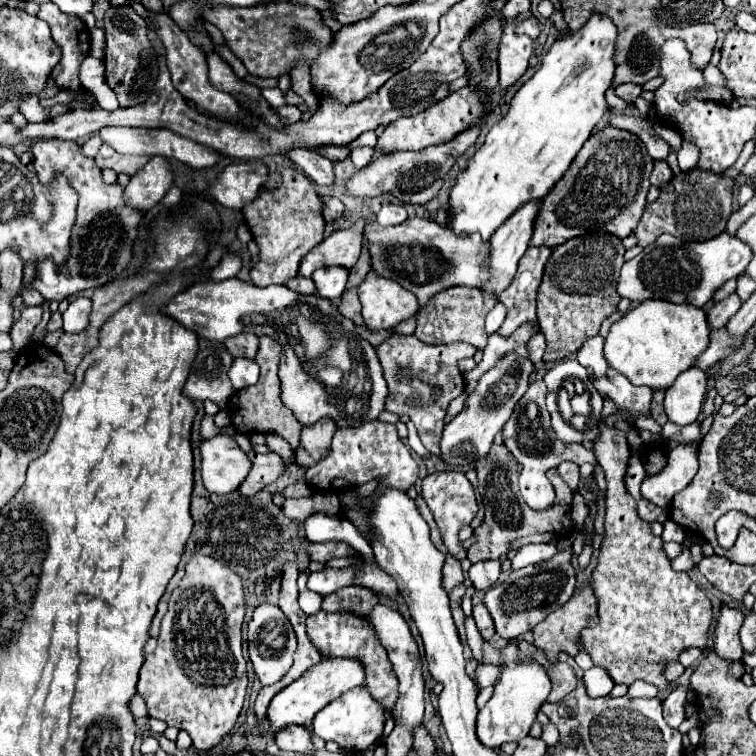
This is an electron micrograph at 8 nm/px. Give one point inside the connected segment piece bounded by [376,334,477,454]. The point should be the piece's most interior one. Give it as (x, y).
(430, 365)

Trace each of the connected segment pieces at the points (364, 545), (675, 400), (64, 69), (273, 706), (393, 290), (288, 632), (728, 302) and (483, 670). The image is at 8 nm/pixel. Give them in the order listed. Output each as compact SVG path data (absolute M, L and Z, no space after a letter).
M314 514L304 522L304 528L306 528L306 536L310 542L328 542L328 540L346 542L362 556L362 560L376 564L370 544L360 536L360 532L346 518L342 520L340 516Z
M690 368L676 378L666 390L664 408L670 422L686 426L696 422L706 394L706 374L700 368Z
M52 2L40 4L38 18L44 20L44 22L50 26L52 38L54 38L54 42L56 42L56 44L60 46L60 50L62 50L62 58L60 58L60 62L58 62L58 64L54 66L54 70L52 70L52 80L54 80L54 84L58 86L60 92L72 92L72 94L74 94L74 102L68 104L68 108L70 108L70 110L96 108L96 98L94 98L94 94L90 94L90 92L88 92L86 88L82 88L82 84L80 84L80 64L84 62L84 58L88 58L88 50L90 50L90 44L88 44L90 34L88 34L86 24L84 24L78 16L70 16L70 14L60 12L58 6L54 6Z
M322 658L316 666L312 666L312 670L306 670L296 682L292 682L288 688L284 688L272 698L268 712L266 712L270 726L272 726L270 732L276 732L290 724L310 726L316 712L320 712L328 702L332 702L346 690L354 686L362 686L364 678L366 678L364 664L358 658L356 660L354 658L352 660L350 658Z
M376 272L366 274L358 286L362 316L370 330L394 328L400 322L418 314L420 304L410 290L404 290L396 280L378 276Z
M274 604L256 606L252 620L248 622L248 652L254 672L260 678L262 686L278 682L288 672L288 668L292 666L294 650L296 650L296 634L288 618L284 618L284 612Z
M730 294L726 300L716 302L710 310L708 310L708 324L710 328L724 328L728 324L728 320L740 310L742 302L738 294Z
M481 664L477 667L475 674L480 688L494 686L500 675L500 666Z

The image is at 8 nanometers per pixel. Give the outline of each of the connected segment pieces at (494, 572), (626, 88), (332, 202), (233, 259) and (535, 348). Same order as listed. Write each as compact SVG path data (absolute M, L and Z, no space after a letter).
M484 560L484 562L472 564L472 568L468 570L468 576L478 590L488 590L496 584L496 580L500 576L500 562L498 560Z
M626 82L626 84L620 84L620 86L614 86L614 90L616 90L616 94L618 94L620 98L624 98L624 100L628 100L628 102L634 102L634 100L640 96L642 86L634 86L634 84Z
M324 196L324 218L328 220L328 222L334 222L336 218L340 218L342 214L344 214L344 204L338 200L338 198L334 198L334 196Z
M224 254L220 264L214 266L208 276L214 282L222 282L222 280L228 280L228 278L236 278L240 270L242 270L242 258L238 254Z
M539 332L528 341L528 358L530 358L533 363L542 360L545 348L546 339L544 335Z

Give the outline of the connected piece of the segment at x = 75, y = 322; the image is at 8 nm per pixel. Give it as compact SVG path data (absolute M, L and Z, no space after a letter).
M78 296L70 302L68 310L62 314L64 316L64 332L70 334L78 334L82 330L86 330L88 326L88 314L90 314L90 298L88 296Z

